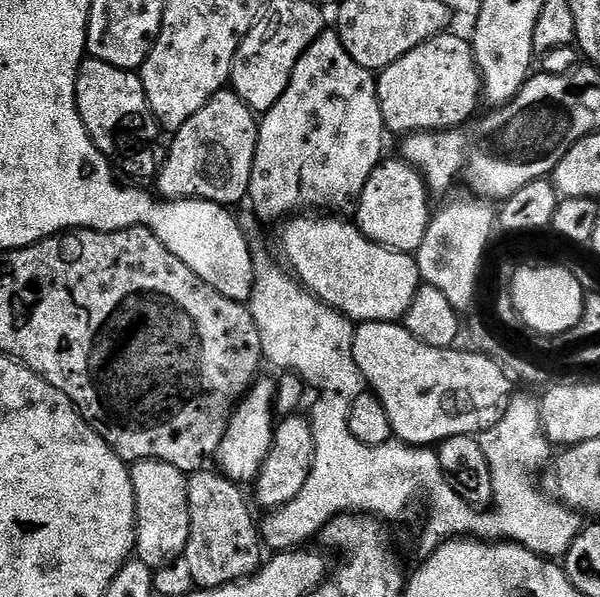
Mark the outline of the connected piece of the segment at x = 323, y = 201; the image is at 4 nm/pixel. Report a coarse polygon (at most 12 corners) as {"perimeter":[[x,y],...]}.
{"perimeter":[[337,30],[261,116],[259,220],[346,207],[384,158],[375,72]]}

